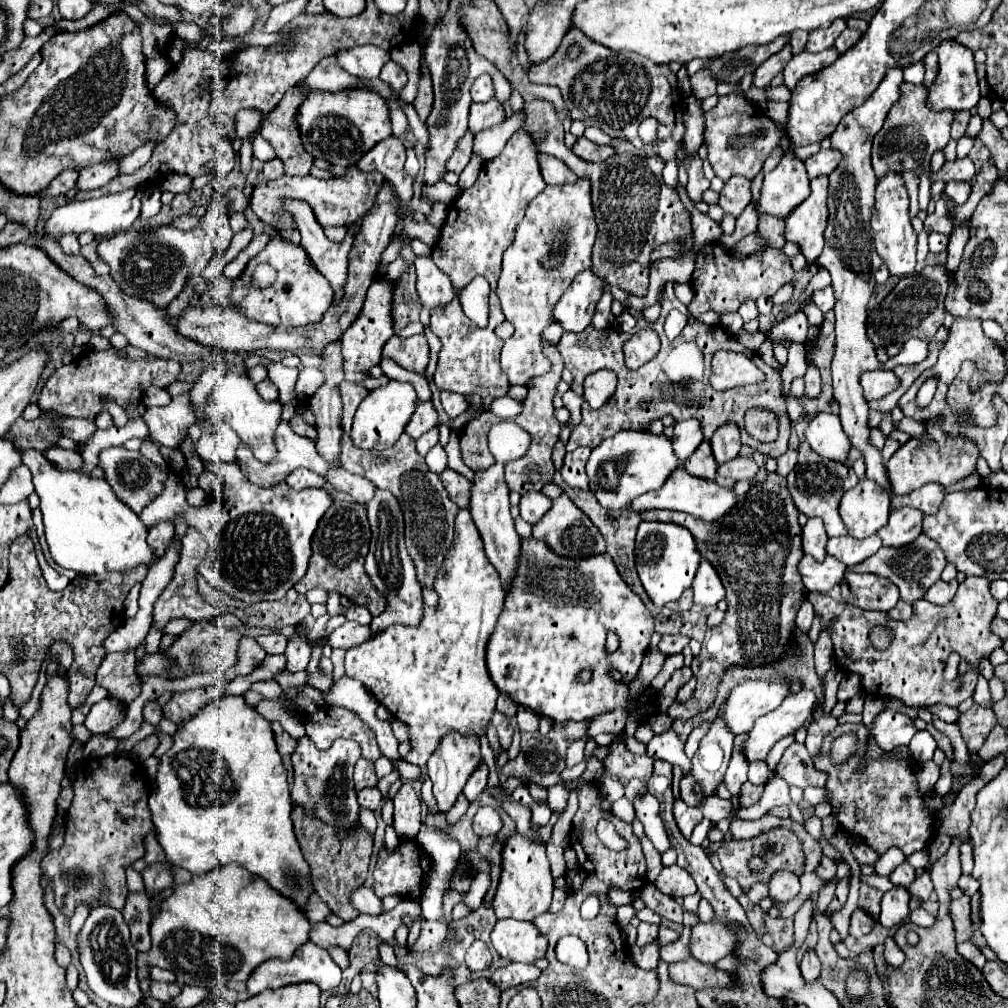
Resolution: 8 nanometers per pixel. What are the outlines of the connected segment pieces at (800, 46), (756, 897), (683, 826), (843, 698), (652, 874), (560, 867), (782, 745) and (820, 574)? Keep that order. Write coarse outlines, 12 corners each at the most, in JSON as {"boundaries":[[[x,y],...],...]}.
{"boundaries":[[[802,30],[790,34],[792,52],[804,50],[808,34]],[[756,882],[746,894],[754,904],[768,896],[768,884]],[[674,802],[674,818],[680,832],[690,838],[694,826],[702,820],[702,812]],[[844,674],[838,702],[860,694],[860,676]],[[638,819],[632,827],[642,844],[647,881],[654,883],[663,868],[661,855]],[[578,788],[555,823],[546,854],[554,879],[567,875],[565,849],[578,810]],[[795,733],[778,741],[766,757],[771,771],[774,771],[784,751],[795,741]],[[832,556],[800,560],[806,590],[828,592],[846,572]]]}

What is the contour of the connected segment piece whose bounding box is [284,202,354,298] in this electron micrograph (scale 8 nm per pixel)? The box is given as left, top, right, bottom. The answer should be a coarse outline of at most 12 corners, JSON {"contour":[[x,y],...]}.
{"contour":[[284,202],[300,246],[342,296],[354,232],[332,242],[306,202]]}

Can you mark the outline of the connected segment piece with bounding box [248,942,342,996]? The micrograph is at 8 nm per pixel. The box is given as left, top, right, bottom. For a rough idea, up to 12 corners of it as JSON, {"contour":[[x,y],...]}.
{"contour":[[308,942],[288,962],[268,960],[248,978],[248,994],[314,982],[334,990],[342,970]]}

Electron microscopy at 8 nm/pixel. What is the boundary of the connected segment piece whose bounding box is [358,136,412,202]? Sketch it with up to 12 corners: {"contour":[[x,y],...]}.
{"contour":[[396,136],[378,142],[358,162],[380,172],[404,202],[412,178],[404,174],[406,146]]}

